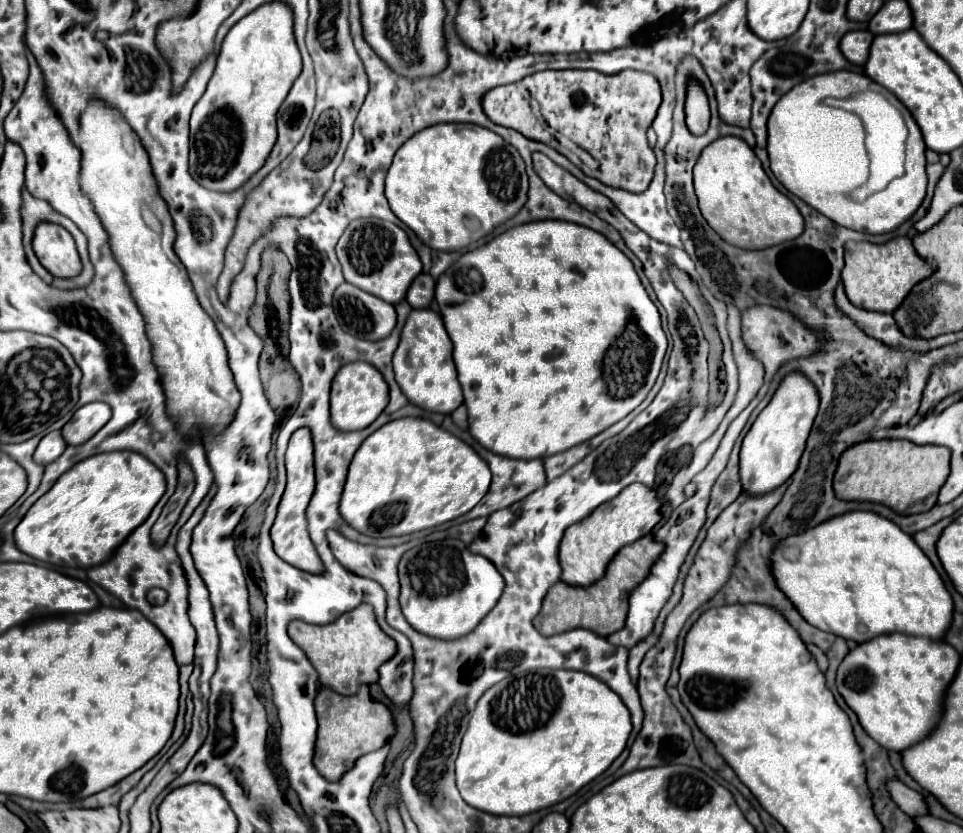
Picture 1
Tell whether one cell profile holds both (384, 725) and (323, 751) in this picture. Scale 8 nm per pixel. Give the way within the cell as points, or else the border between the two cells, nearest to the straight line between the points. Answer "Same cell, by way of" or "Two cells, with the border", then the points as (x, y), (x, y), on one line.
Same cell, by way of (352, 738)

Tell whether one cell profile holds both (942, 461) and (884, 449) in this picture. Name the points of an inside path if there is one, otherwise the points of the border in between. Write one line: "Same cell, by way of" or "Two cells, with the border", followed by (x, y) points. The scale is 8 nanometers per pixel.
Same cell, by way of (913, 453)

